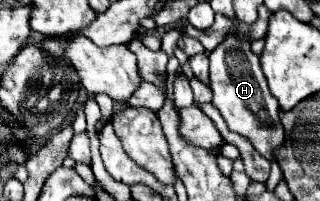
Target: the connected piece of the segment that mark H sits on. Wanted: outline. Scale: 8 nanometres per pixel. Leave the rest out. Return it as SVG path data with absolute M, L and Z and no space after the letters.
M232 36L210 54L210 82L214 94L212 104L220 110L228 128L248 138L258 154L274 162L274 150L284 144L284 128L278 116L278 102L266 88L266 78L262 76L258 56L250 52L248 40Z

